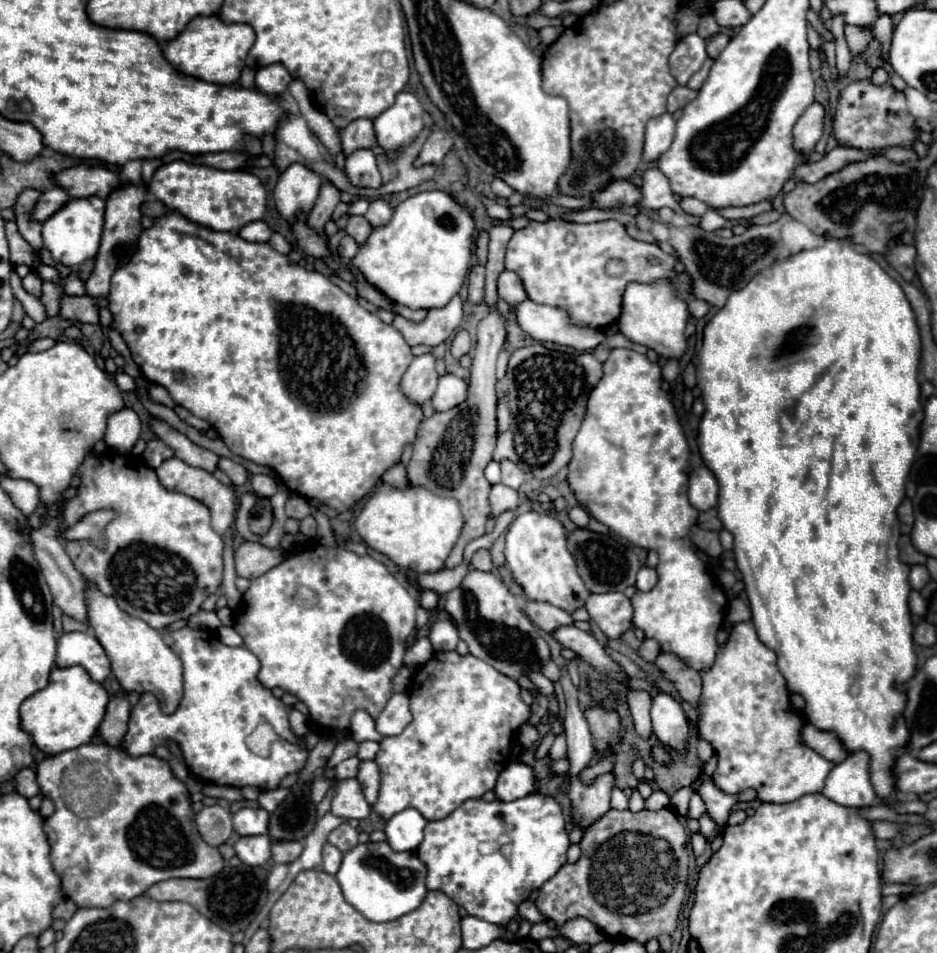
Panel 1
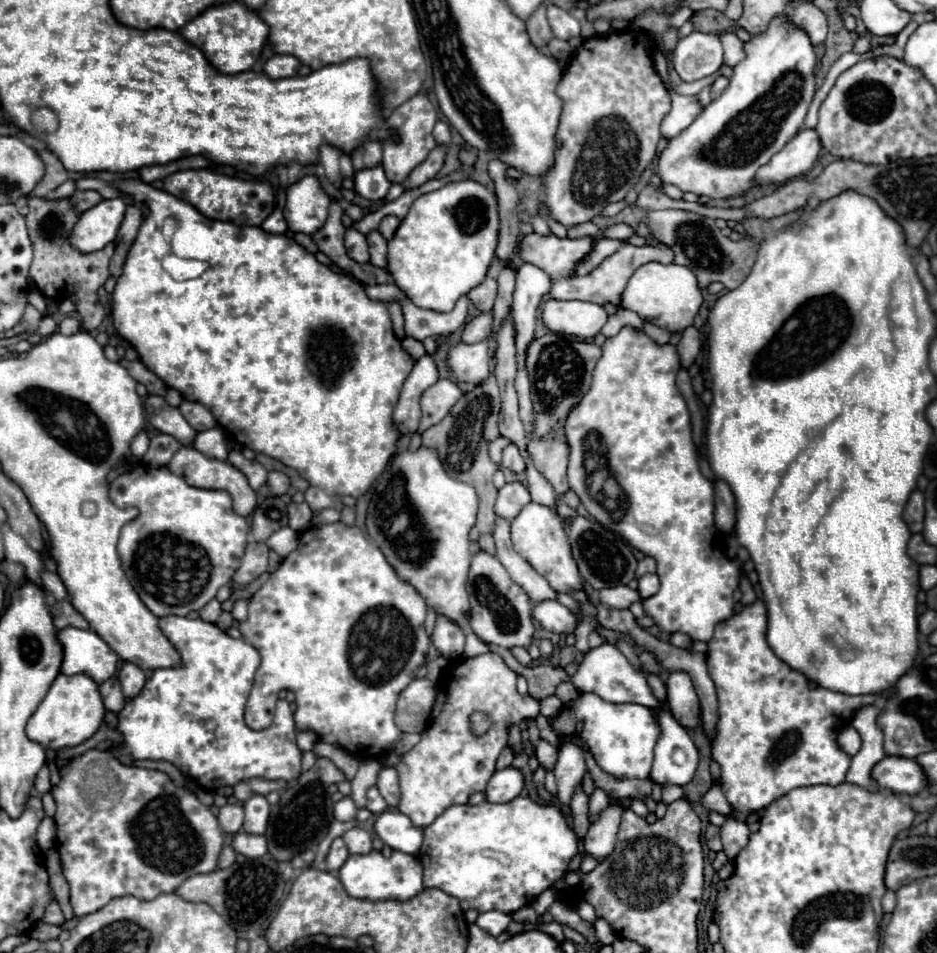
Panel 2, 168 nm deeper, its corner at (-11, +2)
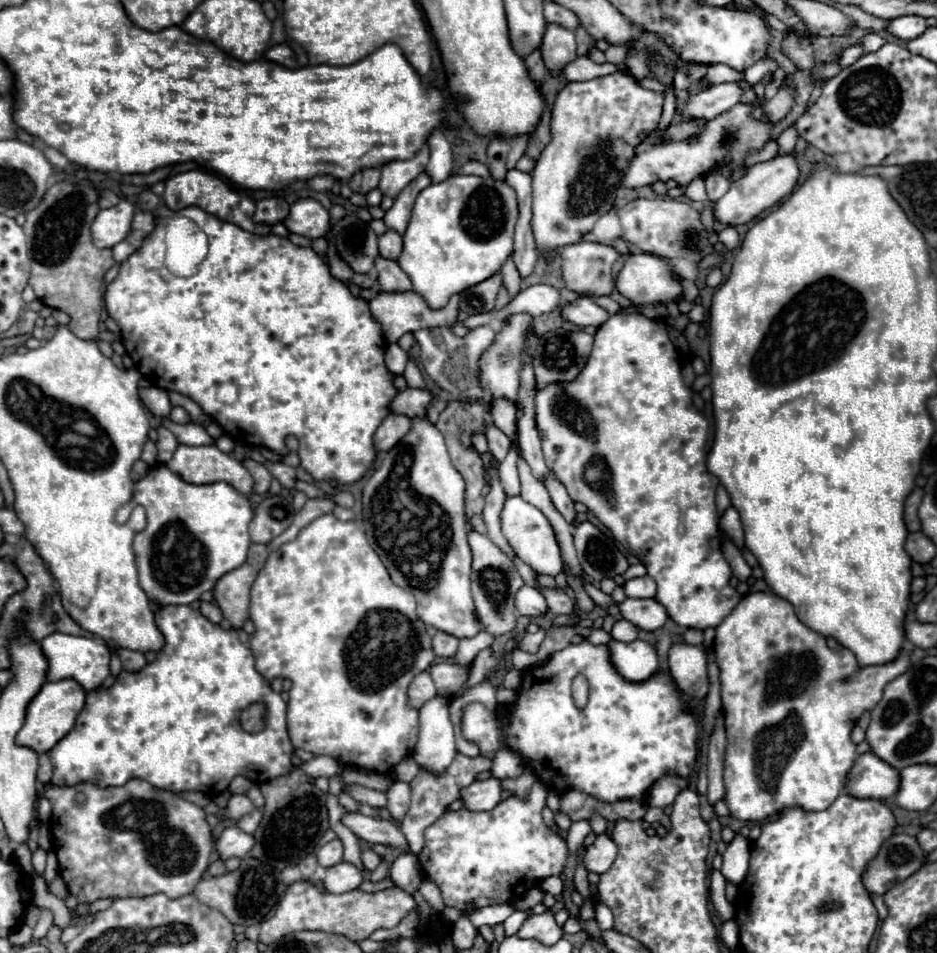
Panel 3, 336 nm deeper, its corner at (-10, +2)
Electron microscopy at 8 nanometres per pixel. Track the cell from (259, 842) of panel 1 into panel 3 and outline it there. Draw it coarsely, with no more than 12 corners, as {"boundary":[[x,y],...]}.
{"boundary":[[237,827],[219,835],[221,859],[247,857],[253,837]]}

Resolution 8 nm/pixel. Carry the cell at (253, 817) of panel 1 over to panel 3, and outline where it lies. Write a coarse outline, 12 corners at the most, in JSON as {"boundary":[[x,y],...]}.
{"boundary":[[261,811],[247,813],[237,821],[245,833],[255,833],[261,823]]}

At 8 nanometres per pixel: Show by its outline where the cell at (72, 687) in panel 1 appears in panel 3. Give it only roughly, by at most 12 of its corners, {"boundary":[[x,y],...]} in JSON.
{"boundary":[[75,679],[45,681],[15,743],[47,753],[85,705]]}

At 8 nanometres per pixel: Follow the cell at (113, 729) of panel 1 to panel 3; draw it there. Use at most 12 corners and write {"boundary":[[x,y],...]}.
{"boundary":[[117,649],[123,667],[129,671],[145,667],[141,651]]}

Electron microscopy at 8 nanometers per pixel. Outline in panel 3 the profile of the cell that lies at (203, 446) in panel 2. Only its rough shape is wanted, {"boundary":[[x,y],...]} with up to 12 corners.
{"boundary":[[161,423],[185,445],[209,445],[213,439],[199,423],[179,425]]}

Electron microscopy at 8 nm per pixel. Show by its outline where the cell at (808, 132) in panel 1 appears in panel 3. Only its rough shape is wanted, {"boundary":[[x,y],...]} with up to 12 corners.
{"boundary":[[793,155],[751,167],[715,203],[731,227],[749,223],[793,191]]}

